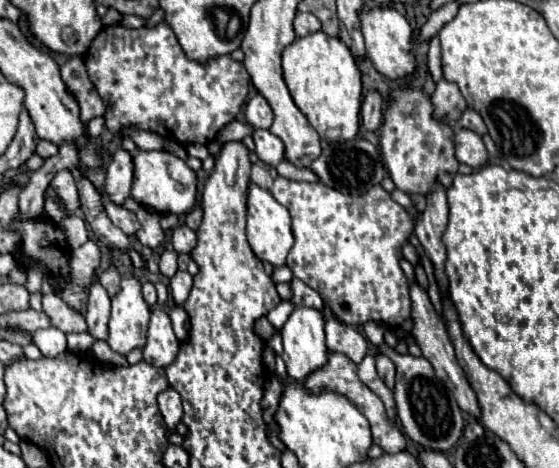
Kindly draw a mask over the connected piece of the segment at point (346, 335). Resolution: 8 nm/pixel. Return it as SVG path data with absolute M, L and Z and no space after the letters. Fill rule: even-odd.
M323 306L321 314L325 318L327 348L331 352L343 352L355 364L359 364L363 360L363 356L367 354L367 340L365 340L365 336L359 330L355 330L353 326L347 326L347 324L339 322L337 316L331 312L331 308Z

